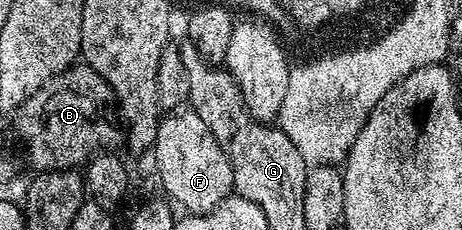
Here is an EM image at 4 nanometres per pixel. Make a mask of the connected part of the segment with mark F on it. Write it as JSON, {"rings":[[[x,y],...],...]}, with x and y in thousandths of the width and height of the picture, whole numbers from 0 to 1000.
{"rings":[[[374,483],[342,522],[329,683],[340,713],[340,770],[351,813],[385,896],[392,887],[409,909],[400,917],[411,930],[457,917],[506,835],[504,730],[483,639],[474,639],[439,517],[413,483]]]}

